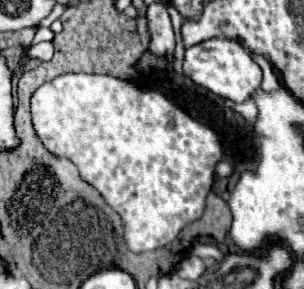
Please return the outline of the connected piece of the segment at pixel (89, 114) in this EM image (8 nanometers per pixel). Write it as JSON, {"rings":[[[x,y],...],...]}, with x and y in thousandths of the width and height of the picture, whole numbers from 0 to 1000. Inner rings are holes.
{"rings":[[[204,256],[191,270],[164,277],[164,284],[145,284],[112,318],[112,332],[105,332],[105,422],[112,422],[112,443],[118,443],[118,457],[132,471],[132,484],[145,491],[145,505],[171,533],[217,540],[224,554],[237,554],[257,574],[257,588],[263,588],[263,616],[283,623],[289,637],[303,637],[336,671],[349,706],[395,740],[395,754],[408,768],[408,837],[421,844],[421,858],[434,872],[461,879],[461,872],[513,865],[526,851],[559,844],[612,775],[625,775],[625,768],[638,768],[638,761],[651,761],[664,747],[671,706],[678,706],[678,678],[684,678],[684,664],[697,657],[697,637],[704,637],[704,581],[711,581],[711,567],[730,547],[724,478],[717,478],[704,443],[691,443],[691,436],[638,415],[632,401],[618,401],[605,381],[592,381],[572,353],[559,353],[520,311],[467,304],[447,284],[395,277],[395,270],[375,270],[375,263],[336,263],[336,256]]]}

